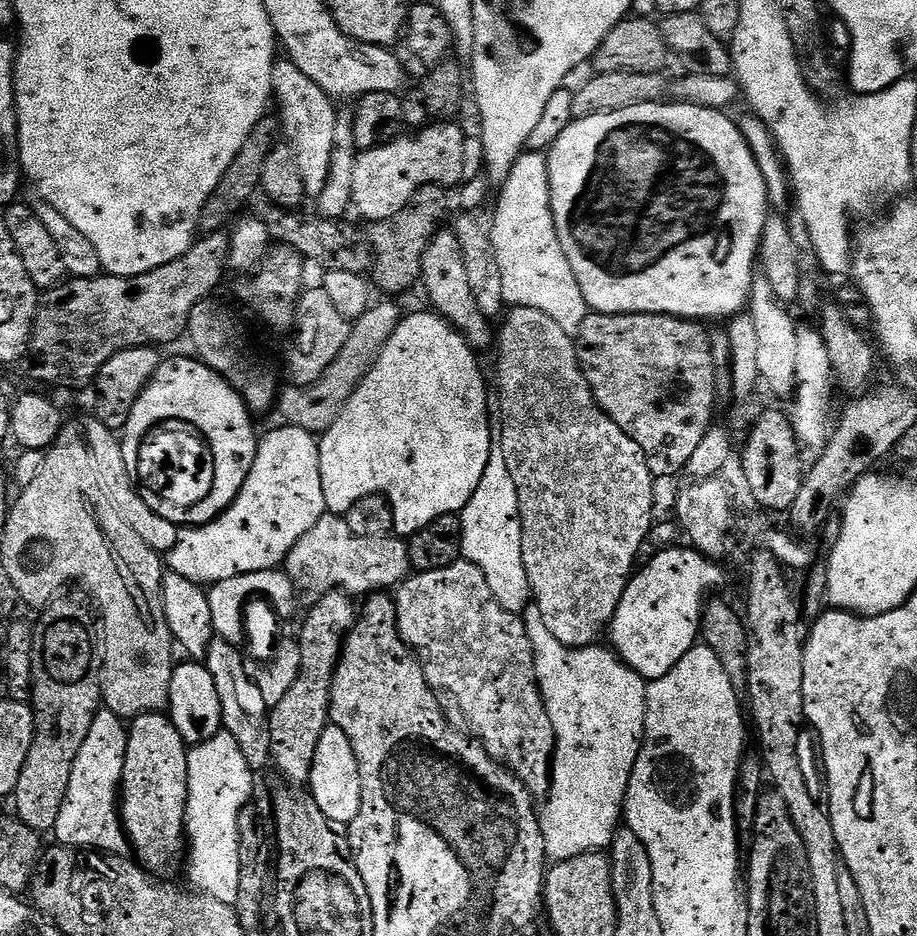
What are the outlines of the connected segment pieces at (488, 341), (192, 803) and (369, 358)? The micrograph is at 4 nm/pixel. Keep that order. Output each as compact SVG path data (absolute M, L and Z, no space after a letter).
M441 230L426 246L426 254L422 254L422 270L420 280L424 284L424 292L428 295L431 311L457 328L464 340L474 350L493 347L493 321L482 310L478 310L478 302L474 302L474 293L470 291L470 281L466 275L466 262L462 258L462 246L458 246L455 231Z
M220 731L214 734L214 738L210 738L201 744L193 744L188 750L188 815L186 817L186 844L190 851L187 853L188 860L188 876L193 880L195 887L201 892L205 892L207 896L218 898L218 902L226 902L233 906L238 902L238 870L240 869L240 839L238 838L238 814L253 799L252 796L252 776L254 769L248 764L246 754L242 754L242 746L234 738L234 734Z
M373 303L352 324L350 338L346 338L346 346L338 353L338 358L330 362L330 366L318 378L318 382L303 386L288 386L278 396L278 412L280 408L281 421L295 428L301 428L313 434L322 434L334 426L338 414L346 406L346 402L354 394L356 387L366 378L372 369L372 363L379 358L380 352L390 342L390 334L400 324L402 311L396 304Z

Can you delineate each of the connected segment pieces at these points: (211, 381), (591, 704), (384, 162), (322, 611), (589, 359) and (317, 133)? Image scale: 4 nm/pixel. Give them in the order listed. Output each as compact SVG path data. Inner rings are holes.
M189 356L161 359L154 378L144 387L138 402L134 402L134 410L122 430L122 454L129 472L136 460L136 444L140 436L144 436L148 424L156 424L156 420L164 420L164 416L179 416L201 424L204 432L208 432L208 440L212 440L212 448L216 448L216 488L212 488L210 498L186 518L189 525L195 526L209 524L230 507L234 498L238 498L246 474L250 474L250 466L254 466L258 431L252 425L254 416L243 396L203 360Z
M493 446L490 450L490 462L486 462L486 470L482 474L482 482L478 482L478 490L474 490L470 502L466 502L466 506L463 512L459 513L459 517L462 522L463 559L469 560L474 566L478 566L478 570L482 570L482 574L486 574L486 583L490 585L494 598L498 598L498 606L502 606L502 610L510 610L517 614L522 613L524 625L531 638L531 645L534 646L536 681L539 683L540 693L543 696L544 708L547 710L551 724L554 726L556 740L555 754L552 757L552 785L548 787L548 795L543 801L543 804L545 803L544 812L542 808L539 813L540 829L544 835L544 845L546 846L546 857L549 861L559 862L569 860L575 856L581 856L587 852L611 849L612 839L615 838L622 824L624 799L626 798L628 783L630 782L630 774L634 770L634 762L640 753L640 745L644 742L644 715L646 714L646 694L648 693L647 681L632 668L626 667L620 661L619 656L609 647L595 644L588 645L585 648L568 648L562 645L562 642L559 642L558 638L547 629L546 622L542 621L541 611L538 610L535 604L532 604L530 578L526 578L526 562L522 562L522 522L520 521L520 511L518 510L518 490L514 490L514 478L510 478L510 470L506 467L506 458L498 446Z
M433 122L415 134L401 134L388 144L363 149L354 162L352 208L360 211L368 222L385 220L408 207L417 190L428 184L459 185L464 180L462 146L466 132L456 124Z
M343 590L326 592L308 612L304 625L300 628L298 643L302 650L302 670L298 679L286 693L286 698L278 706L270 709L268 725L272 739L271 763L285 776L285 781L296 786L304 786L311 778L311 764L314 762L318 740L330 723L332 707L332 679L336 673L336 663L340 660L340 650L344 647L344 637L351 632L358 619L358 604Z
M592 312L582 322L574 343L580 368L598 406L626 435L634 438L638 446L642 446L653 477L679 477L687 469L702 438L706 438L709 428L713 427L712 411L718 405L709 329L703 323L682 316L649 312L627 312L615 316L609 312Z
M287 58L277 59L272 68L272 94L274 104L280 107L278 111L278 124L288 137L286 143L291 148L294 158L298 162L298 176L304 187L304 195L308 198L319 198L322 190L326 190L326 178L330 174L332 155L334 154L334 130L336 129L336 118L338 109L335 108L333 97L328 96L316 82L310 82L298 66L294 66Z

